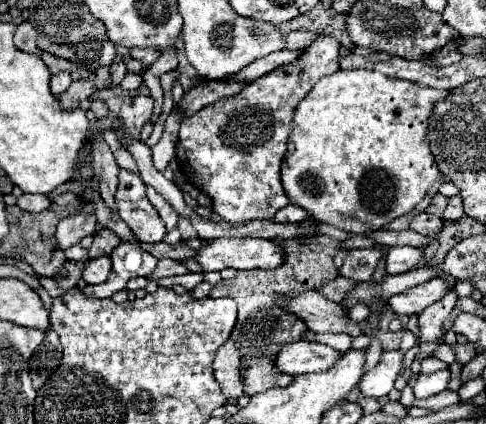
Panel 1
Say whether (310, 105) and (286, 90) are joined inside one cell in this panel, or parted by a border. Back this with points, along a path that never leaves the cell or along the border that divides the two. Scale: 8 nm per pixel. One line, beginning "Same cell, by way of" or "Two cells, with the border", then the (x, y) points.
Two cells, with the border (286, 154), (288, 139), (292, 132), (293, 116), (299, 102), (309, 95), (309, 92), (311, 92), (314, 85), (321, 78), (330, 76), (340, 69)

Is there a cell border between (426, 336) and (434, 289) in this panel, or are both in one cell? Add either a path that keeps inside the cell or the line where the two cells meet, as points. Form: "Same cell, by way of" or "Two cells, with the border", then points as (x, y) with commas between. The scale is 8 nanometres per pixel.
Two cells, with the border (418, 315), (427, 306), (434, 304), (437, 300), (441, 300), (451, 289)

